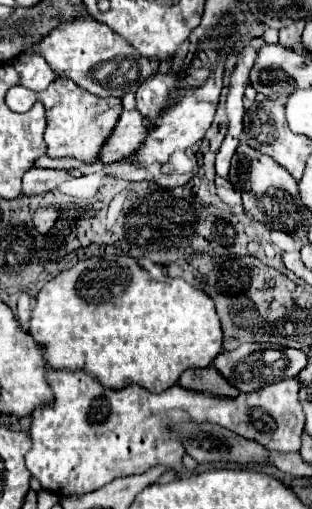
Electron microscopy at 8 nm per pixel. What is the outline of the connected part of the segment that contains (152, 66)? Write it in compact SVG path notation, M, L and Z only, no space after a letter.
M78 18L54 30L46 36L40 44L24 50L26 54L38 52L42 54L48 64L60 74L74 80L78 86L86 88L94 96L118 96L122 98L126 92L138 90L138 74L148 78L150 74L158 72L158 60L146 60L146 56L138 56L122 36L110 32L106 24L100 24L92 18Z

